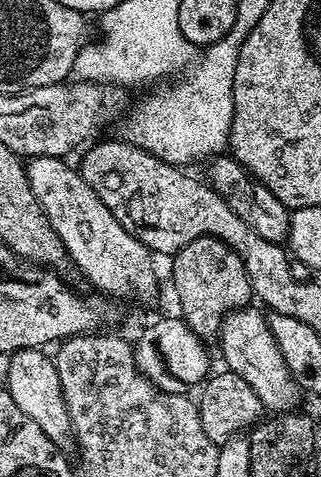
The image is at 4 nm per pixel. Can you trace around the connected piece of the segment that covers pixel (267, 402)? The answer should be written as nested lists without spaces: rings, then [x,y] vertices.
[[[254,307],[235,308],[222,319],[222,331],[216,340],[222,343],[222,360],[226,363],[223,365],[244,378],[252,390],[256,390],[256,398],[260,398],[267,413],[293,412],[301,405],[298,403],[304,399],[304,393],[292,378],[284,362],[284,354],[280,354],[280,346],[276,346],[276,338],[272,338],[272,330],[266,325],[263,309]]]

